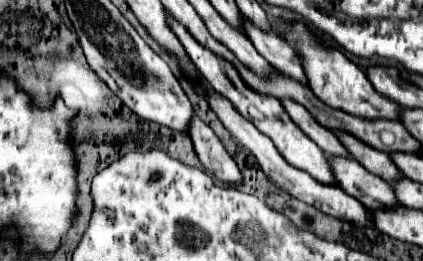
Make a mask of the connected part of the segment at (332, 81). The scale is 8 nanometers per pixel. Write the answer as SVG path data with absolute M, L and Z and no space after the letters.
M274 19L272 23L274 23L276 31L284 33L286 41L290 41L302 55L302 61L306 63L304 69L306 69L306 75L310 81L310 89L322 103L326 103L332 109L340 109L344 113L350 113L350 115L356 115L362 119L390 119L390 121L396 119L398 121L402 105L398 105L390 97L378 93L374 89L374 85L370 83L370 79L366 77L366 73L358 65L348 61L340 51L322 47L302 23L286 23L282 19Z

